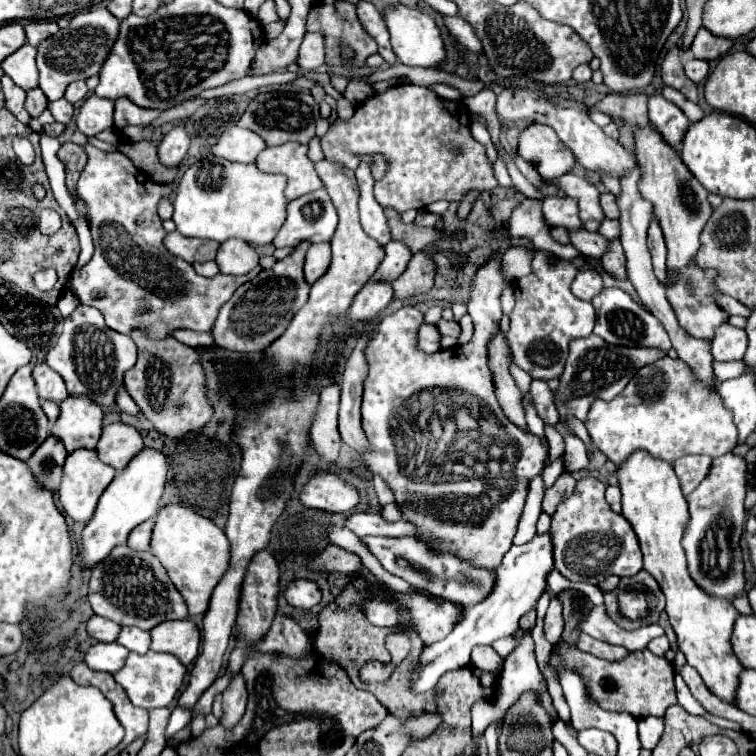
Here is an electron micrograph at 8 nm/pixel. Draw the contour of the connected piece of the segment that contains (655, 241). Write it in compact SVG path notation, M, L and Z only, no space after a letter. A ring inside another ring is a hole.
M652 220L650 230L648 230L648 248L652 252L652 264L654 264L654 274L662 282L664 280L664 268L666 268L666 244L664 244L664 234L660 224Z

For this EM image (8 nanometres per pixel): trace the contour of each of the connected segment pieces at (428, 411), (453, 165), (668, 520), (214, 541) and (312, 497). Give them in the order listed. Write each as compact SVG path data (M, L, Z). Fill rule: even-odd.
M502 248L496 250L470 282L468 314L474 320L474 338L470 344L424 354L416 348L416 332L422 318L418 308L406 306L382 318L366 348L370 372L364 382L362 428L370 448L356 456L366 470L384 478L404 520L416 528L414 538L428 544L436 552L458 556L460 560L472 562L476 568L486 570L496 570L504 552L512 546L516 524L526 502L528 482L544 468L544 462L548 460L548 444L542 444L530 432L522 432L500 410L488 368L486 344L498 330L498 322L502 318L500 296L510 284L502 272L504 252L506 250ZM506 456L510 456L510 464L504 460ZM448 474L472 474L472 478L448 482Z
M394 84L386 92L368 96L360 106L356 106L350 120L336 120L322 138L324 156L332 162L340 162L342 166L356 170L362 162L364 154L386 154L390 160L388 174L376 182L376 200L382 208L392 208L398 214L416 208L422 210L430 202L446 200L446 202L460 202L460 198L468 190L492 190L498 186L494 176L494 168L488 162L486 148L476 142L470 134L470 112L462 100L446 100L440 98L430 88L422 88L416 84Z
M634 452L618 468L618 480L622 490L622 514L638 536L644 554L644 570L654 576L666 594L666 612L678 636L678 648L686 656L686 662L698 670L710 692L734 704L736 680L742 672L742 664L732 652L730 636L740 614L730 600L708 596L688 572L682 548L684 528L688 526L688 502L680 490L672 464L654 460L648 452Z
M170 504L160 508L156 526L152 532L152 554L166 568L172 584L184 596L190 616L204 616L210 604L212 590L228 570L230 544L224 530L212 520L196 514L182 504Z
M324 472L308 482L308 486L300 494L300 500L308 508L346 512L358 504L358 492L332 472Z

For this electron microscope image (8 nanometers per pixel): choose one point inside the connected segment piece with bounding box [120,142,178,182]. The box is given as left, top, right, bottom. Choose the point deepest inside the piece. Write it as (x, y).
(144, 155)

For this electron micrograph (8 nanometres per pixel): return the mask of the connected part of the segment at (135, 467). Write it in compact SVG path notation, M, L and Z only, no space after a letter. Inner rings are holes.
M146 448L140 452L140 456L132 460L132 464L128 464L126 470L116 474L116 478L100 496L92 520L82 530L82 548L78 550L80 570L92 570L98 562L102 562L112 552L114 546L126 544L130 532L138 524L150 520L158 512L160 496L166 486L166 472L168 472L166 456L158 450Z

